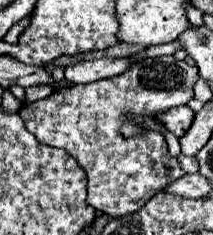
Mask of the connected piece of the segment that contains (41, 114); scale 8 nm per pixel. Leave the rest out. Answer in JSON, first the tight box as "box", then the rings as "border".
{"box":[19,56,197,218],"border":[[[175,56],[147,58],[143,64],[135,64],[115,78],[79,84],[71,90],[55,90],[43,100],[27,102],[21,106],[19,114],[27,130],[41,144],[67,150],[85,170],[89,180],[87,204],[117,218],[137,212],[157,192],[185,174],[177,158],[167,152],[163,134],[141,128],[143,134],[139,138],[125,140],[119,132],[119,122],[127,118],[127,110],[137,116],[153,118],[155,112],[187,104],[193,98],[197,78],[195,66],[189,66]]]}

